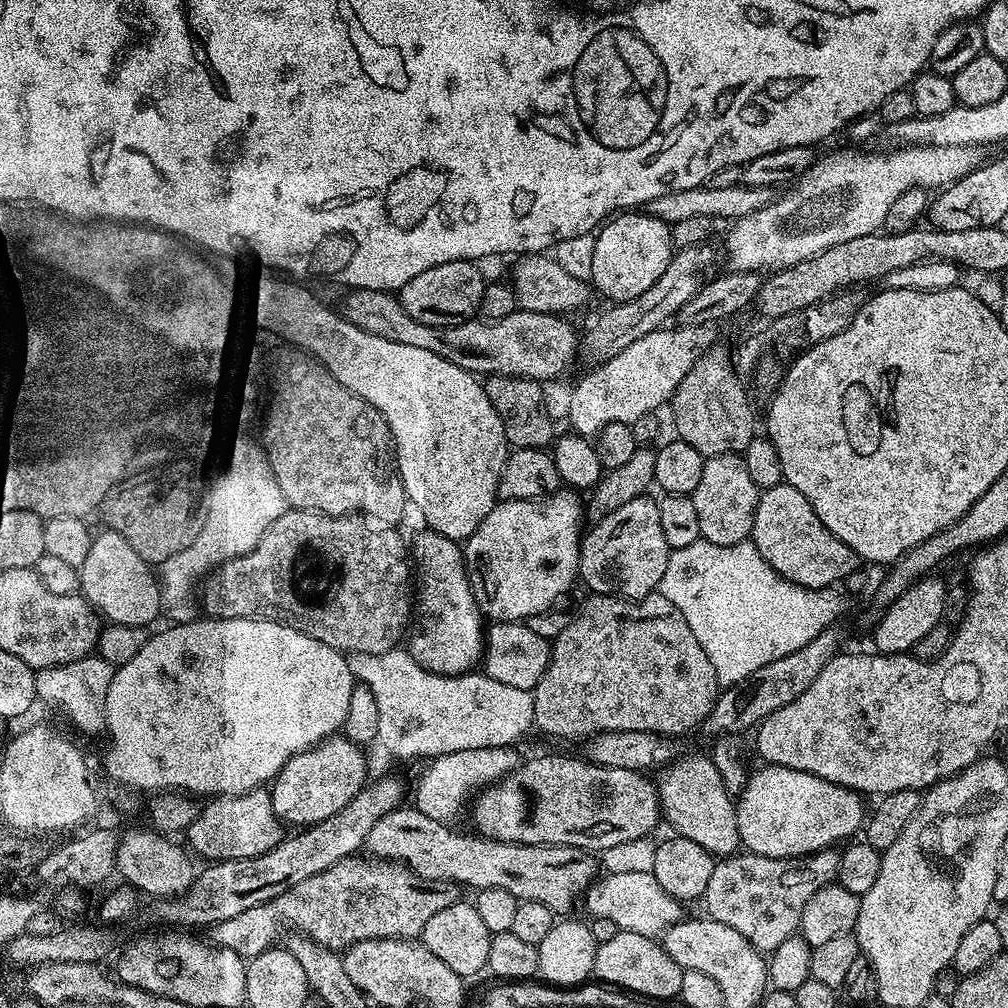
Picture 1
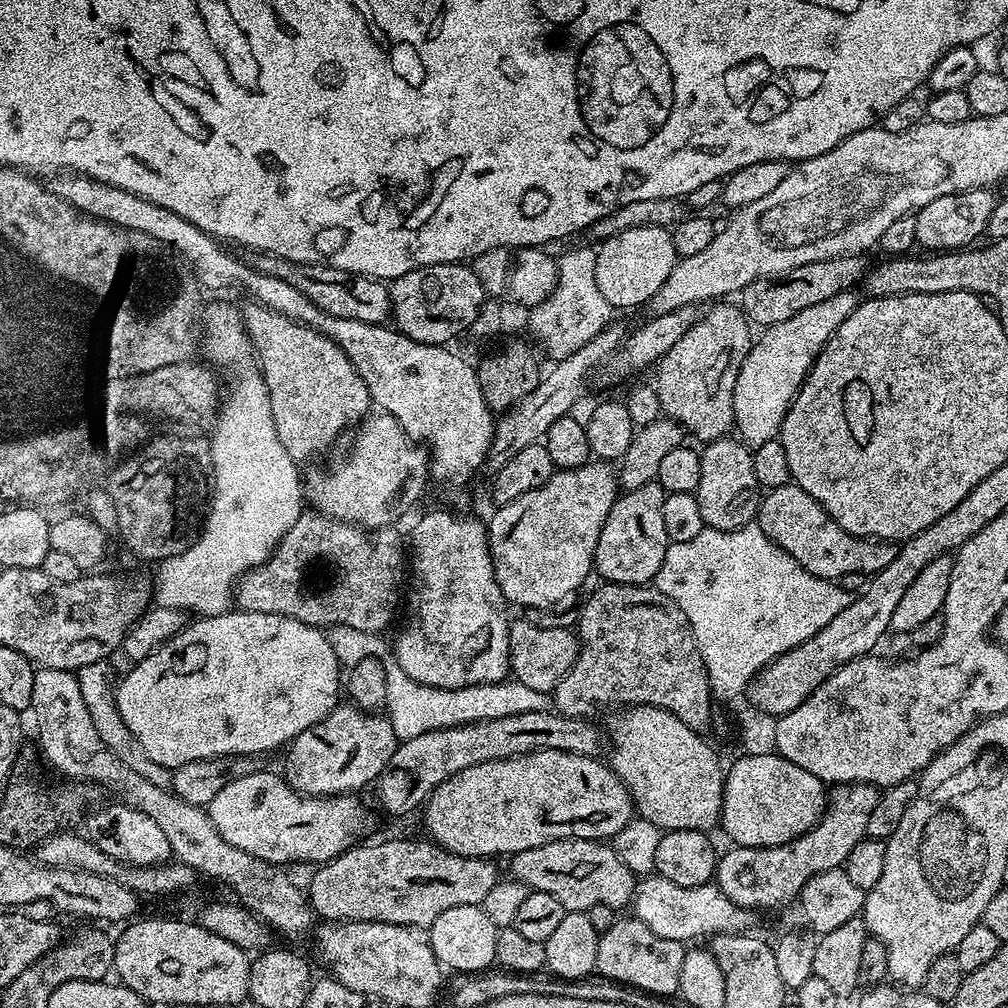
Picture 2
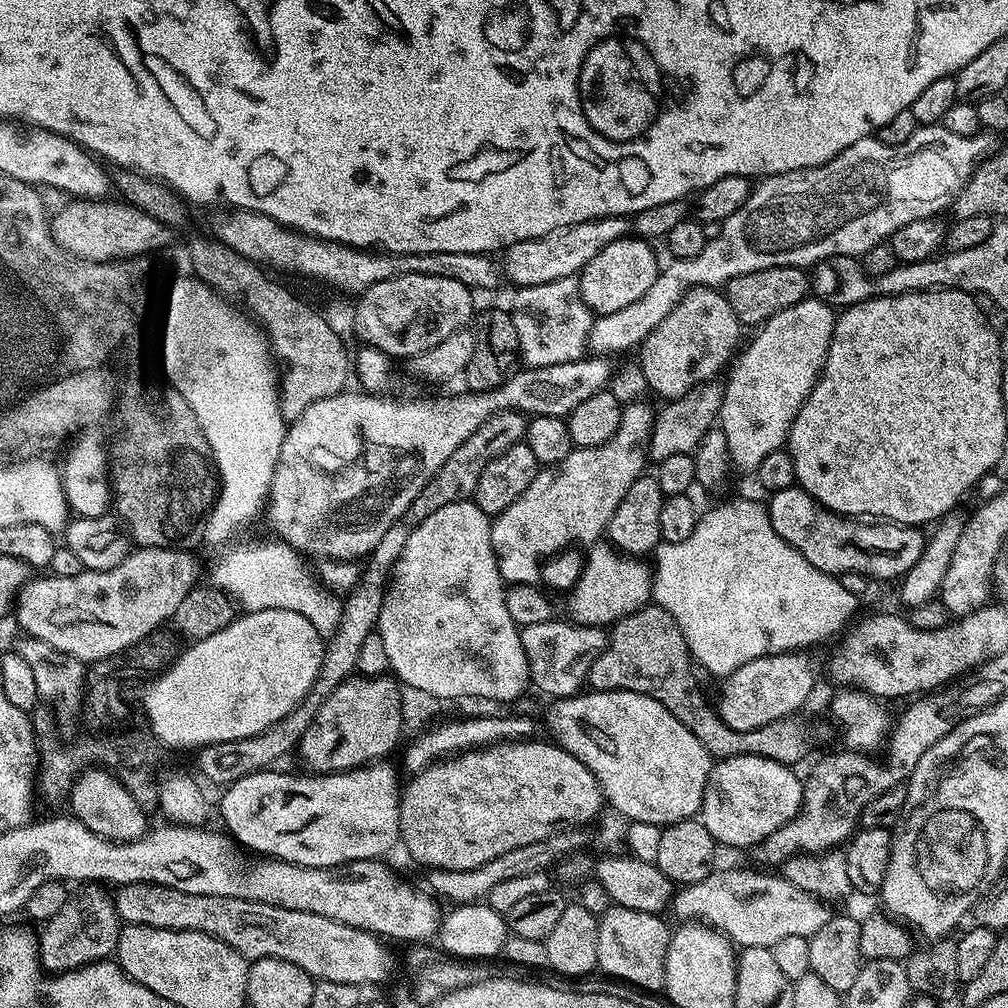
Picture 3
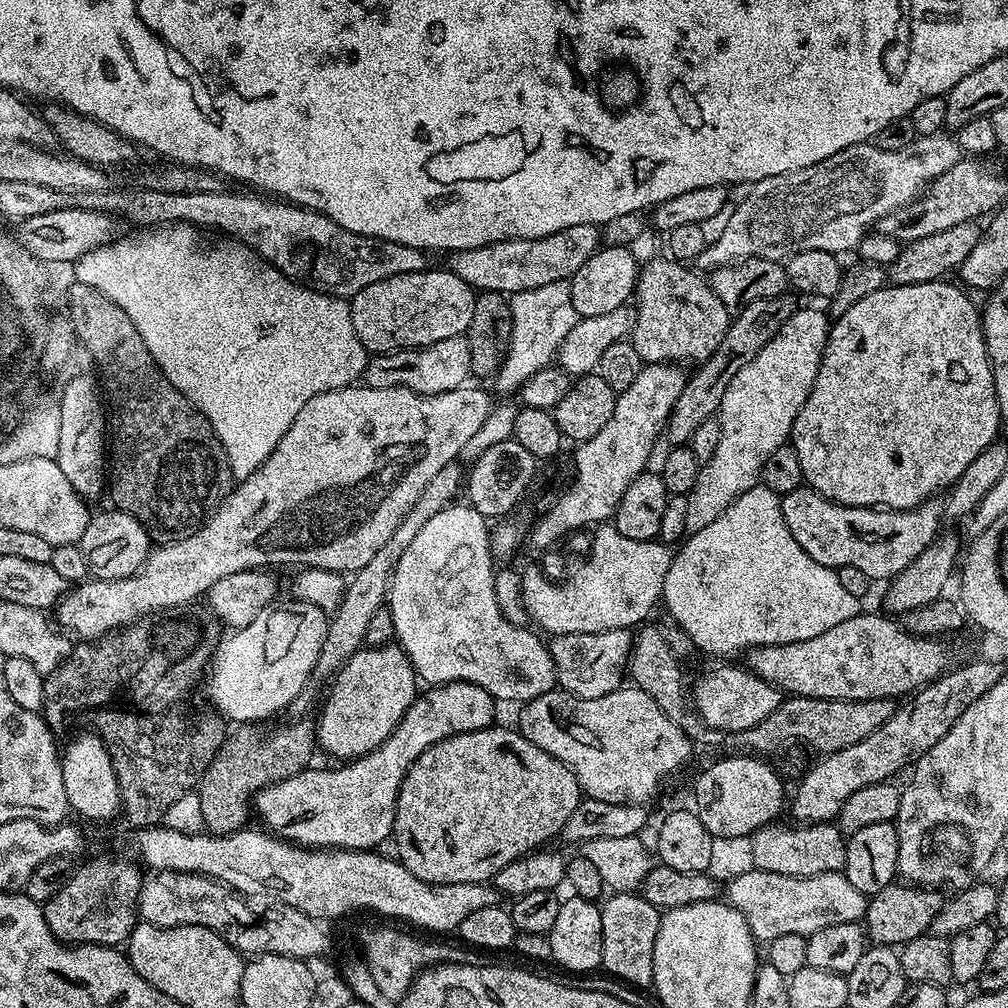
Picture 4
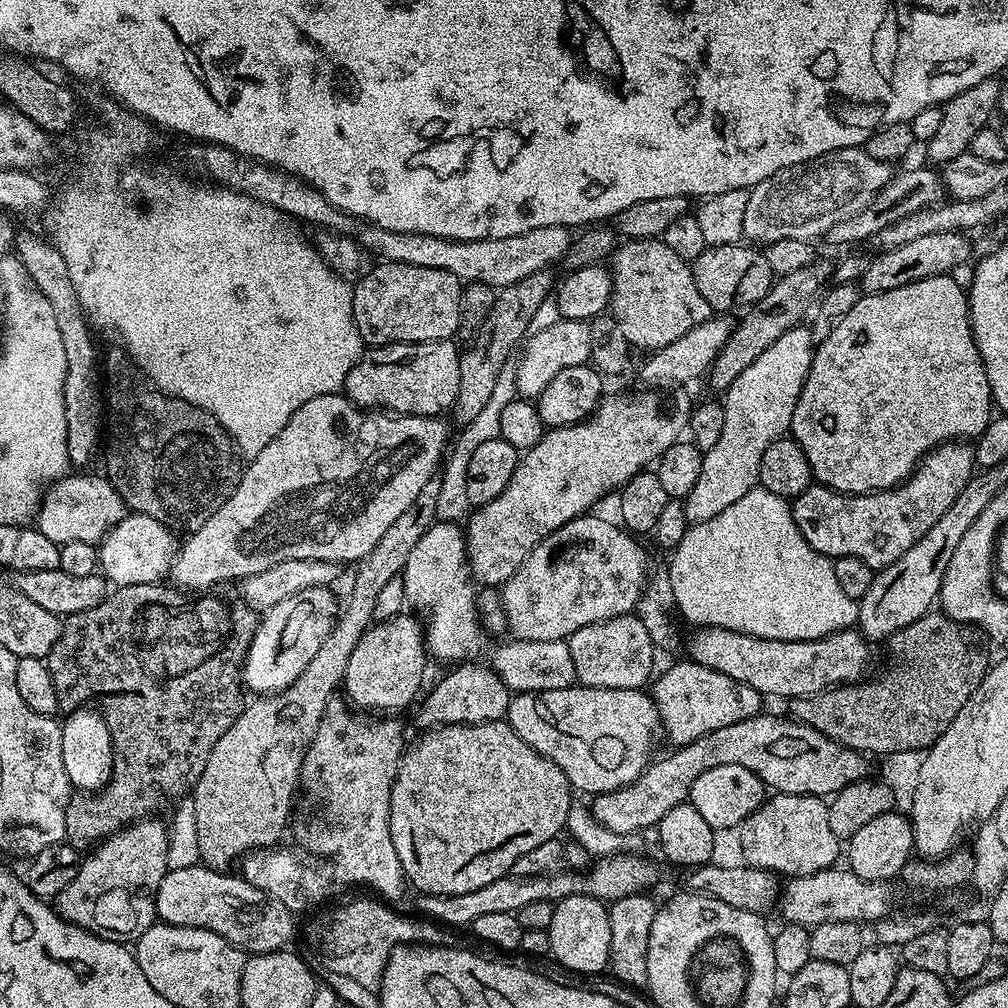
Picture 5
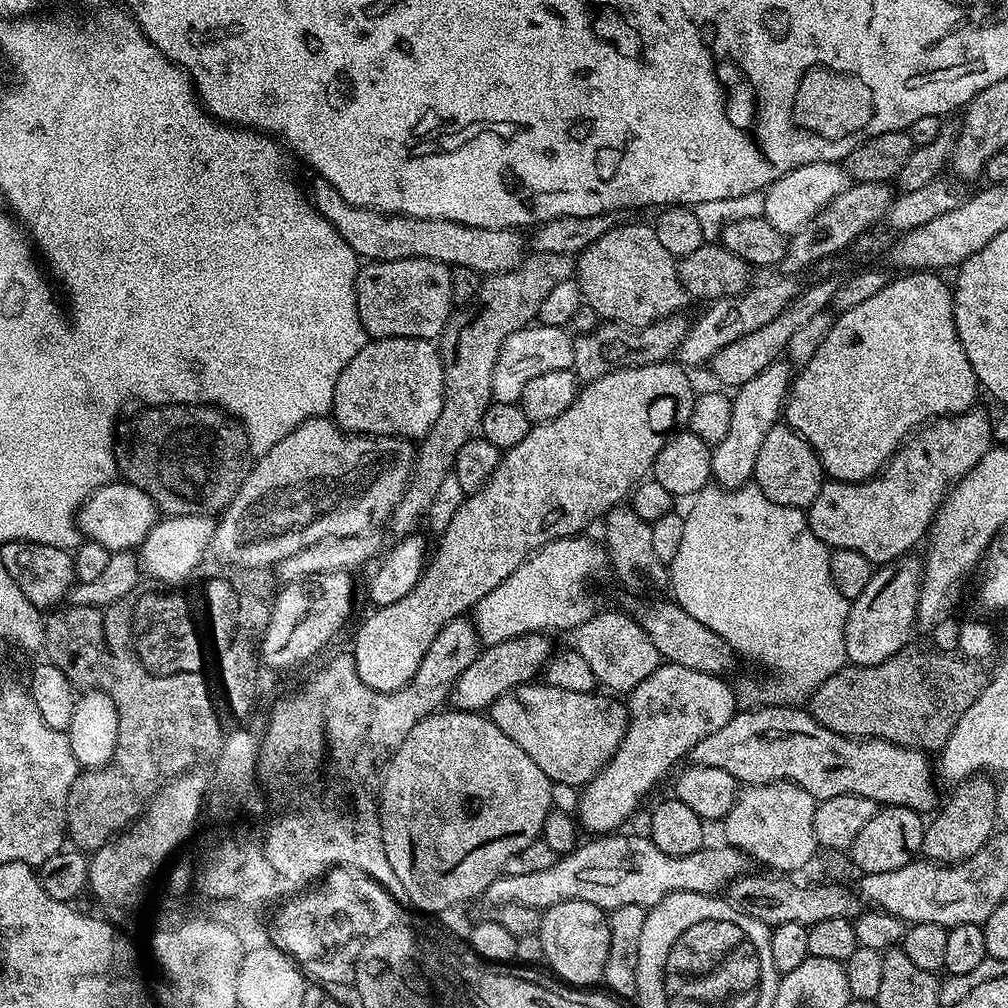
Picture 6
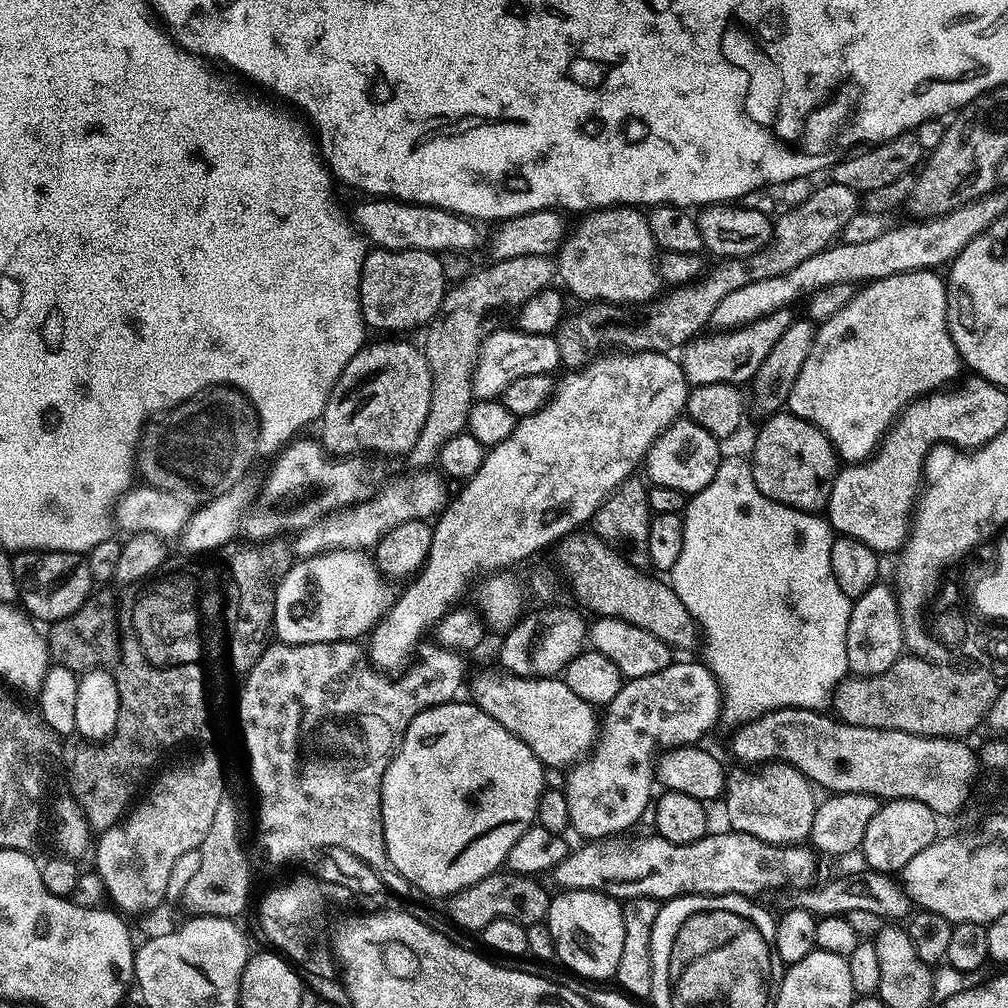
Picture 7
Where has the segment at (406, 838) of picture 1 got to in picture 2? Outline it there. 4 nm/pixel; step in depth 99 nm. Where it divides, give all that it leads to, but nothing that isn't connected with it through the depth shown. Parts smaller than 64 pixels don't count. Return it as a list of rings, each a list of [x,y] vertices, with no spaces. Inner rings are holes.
[[[566,838],[522,850],[511,857],[511,879],[520,880],[533,892],[554,894],[565,912],[587,912],[588,908],[605,904],[615,910],[627,909],[636,895],[637,873],[622,862],[615,847],[604,840]]]

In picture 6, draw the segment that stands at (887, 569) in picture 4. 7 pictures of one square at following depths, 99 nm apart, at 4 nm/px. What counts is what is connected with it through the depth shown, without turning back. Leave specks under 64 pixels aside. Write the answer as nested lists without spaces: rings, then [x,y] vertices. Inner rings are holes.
[[[973,406],[969,408],[967,412],[958,412],[933,419],[927,426],[921,427],[911,439],[901,444],[900,449],[893,454],[891,460],[884,465],[882,471],[879,474],[870,477],[869,480],[858,480],[855,482],[832,480],[831,482],[824,483],[822,490],[818,490],[818,498],[814,498],[814,502],[808,505],[806,509],[810,530],[814,530],[816,537],[821,540],[822,543],[828,545],[829,549],[846,548],[848,550],[856,550],[876,566],[891,564],[893,560],[899,560],[900,557],[909,555],[909,553],[915,549],[912,547],[914,547],[923,536],[925,539],[925,537],[929,535],[932,522],[935,520],[936,514],[940,510],[940,505],[943,504],[944,497],[948,495],[950,489],[970,470],[974,470],[974,466],[978,466],[978,462],[982,462],[982,458],[991,448],[993,448],[993,423],[993,417],[991,415],[988,417],[987,414],[980,409],[980,406]]]

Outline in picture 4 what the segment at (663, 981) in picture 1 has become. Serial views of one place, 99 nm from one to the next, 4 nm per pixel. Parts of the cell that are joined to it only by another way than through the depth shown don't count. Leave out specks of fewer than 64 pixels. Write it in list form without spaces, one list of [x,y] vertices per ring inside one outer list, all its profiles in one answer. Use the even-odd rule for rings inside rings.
[[[635,891],[617,892],[600,904],[600,913],[603,971],[628,985],[641,990],[647,989],[654,978],[654,940],[658,938],[661,909],[646,902],[643,894]]]

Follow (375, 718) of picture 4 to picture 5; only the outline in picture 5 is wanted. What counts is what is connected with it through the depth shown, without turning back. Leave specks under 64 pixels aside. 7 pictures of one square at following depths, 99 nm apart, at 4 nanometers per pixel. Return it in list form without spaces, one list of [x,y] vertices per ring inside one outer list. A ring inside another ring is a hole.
[[[401,614],[393,620],[373,623],[362,634],[362,638],[358,638],[354,654],[350,654],[342,688],[343,691],[348,691],[347,699],[365,713],[396,714],[399,708],[406,707],[412,699],[415,701],[421,695],[424,656],[426,660],[426,632],[421,621],[419,624],[415,620],[415,615],[408,615]]]

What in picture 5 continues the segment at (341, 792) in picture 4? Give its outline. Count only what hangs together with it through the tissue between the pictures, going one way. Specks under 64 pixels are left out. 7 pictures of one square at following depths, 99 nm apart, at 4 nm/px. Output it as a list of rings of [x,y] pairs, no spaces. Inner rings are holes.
[[[460,662],[452,668],[426,695],[419,701],[420,713],[416,720],[424,730],[435,730],[446,724],[485,724],[487,720],[504,720],[508,715],[510,693],[507,686],[498,678],[498,674],[487,663]]]

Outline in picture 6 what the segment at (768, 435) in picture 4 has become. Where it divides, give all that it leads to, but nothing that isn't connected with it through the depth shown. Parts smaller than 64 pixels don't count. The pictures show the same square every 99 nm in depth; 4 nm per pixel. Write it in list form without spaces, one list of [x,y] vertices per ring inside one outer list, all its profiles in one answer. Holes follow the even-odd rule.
[[[779,360],[737,389],[738,394],[735,393],[732,403],[730,433],[726,434],[720,444],[715,445],[712,452],[711,477],[722,488],[740,488],[753,477],[758,449],[762,446],[766,434],[779,421],[784,402],[787,400],[792,382],[792,372],[791,369],[789,372],[787,367],[789,368],[787,363]]]

